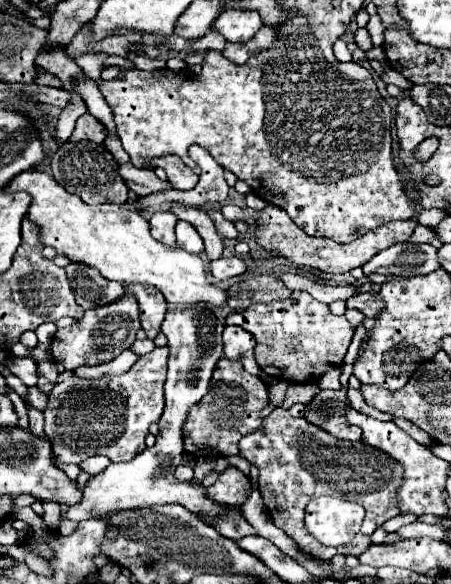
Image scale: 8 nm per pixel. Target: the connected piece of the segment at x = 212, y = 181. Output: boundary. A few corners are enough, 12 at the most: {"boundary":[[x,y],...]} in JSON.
{"boundary":[[199,145],[189,156],[201,169],[193,191],[169,189],[139,197],[137,205],[177,202],[199,207],[225,201],[223,169]]}

